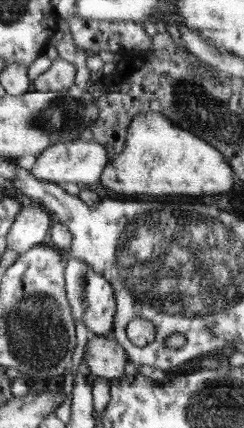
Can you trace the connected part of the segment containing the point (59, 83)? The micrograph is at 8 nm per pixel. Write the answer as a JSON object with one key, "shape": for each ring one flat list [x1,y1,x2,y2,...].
{"shape":[[57,57,32,83,36,90,41,92,57,92,75,85,75,76,77,76,77,66]]}

